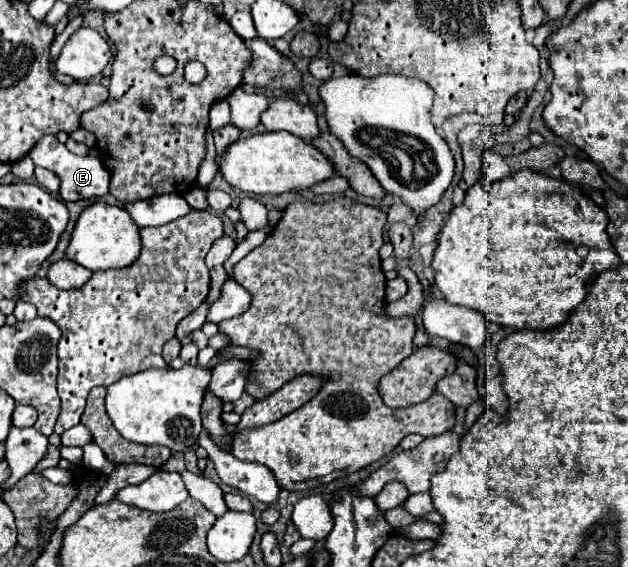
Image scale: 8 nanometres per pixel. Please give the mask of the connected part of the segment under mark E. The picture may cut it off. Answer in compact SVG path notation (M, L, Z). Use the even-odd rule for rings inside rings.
M46 135L42 137L32 151L28 153L30 159L34 161L36 167L46 167L54 171L62 185L60 185L60 197L62 201L82 201L82 199L94 199L94 197L104 197L108 195L108 185L110 185L110 173L102 165L98 157L78 157L70 153L58 139L56 135Z

